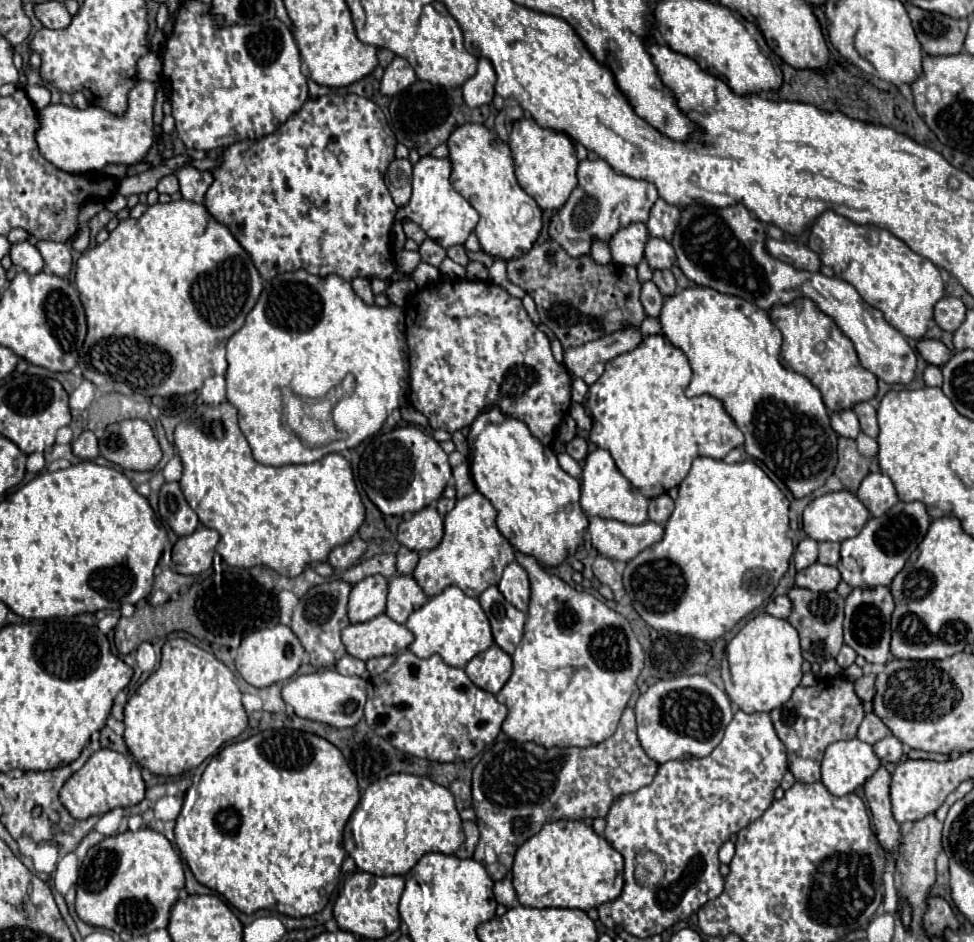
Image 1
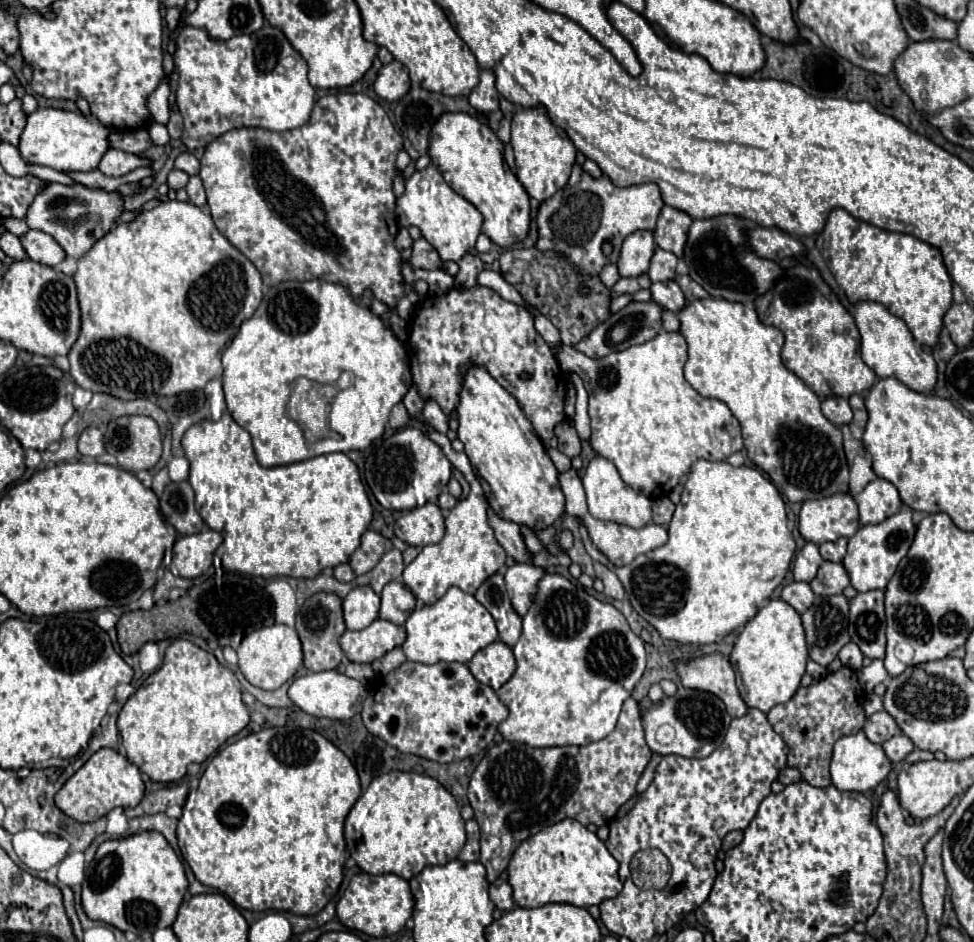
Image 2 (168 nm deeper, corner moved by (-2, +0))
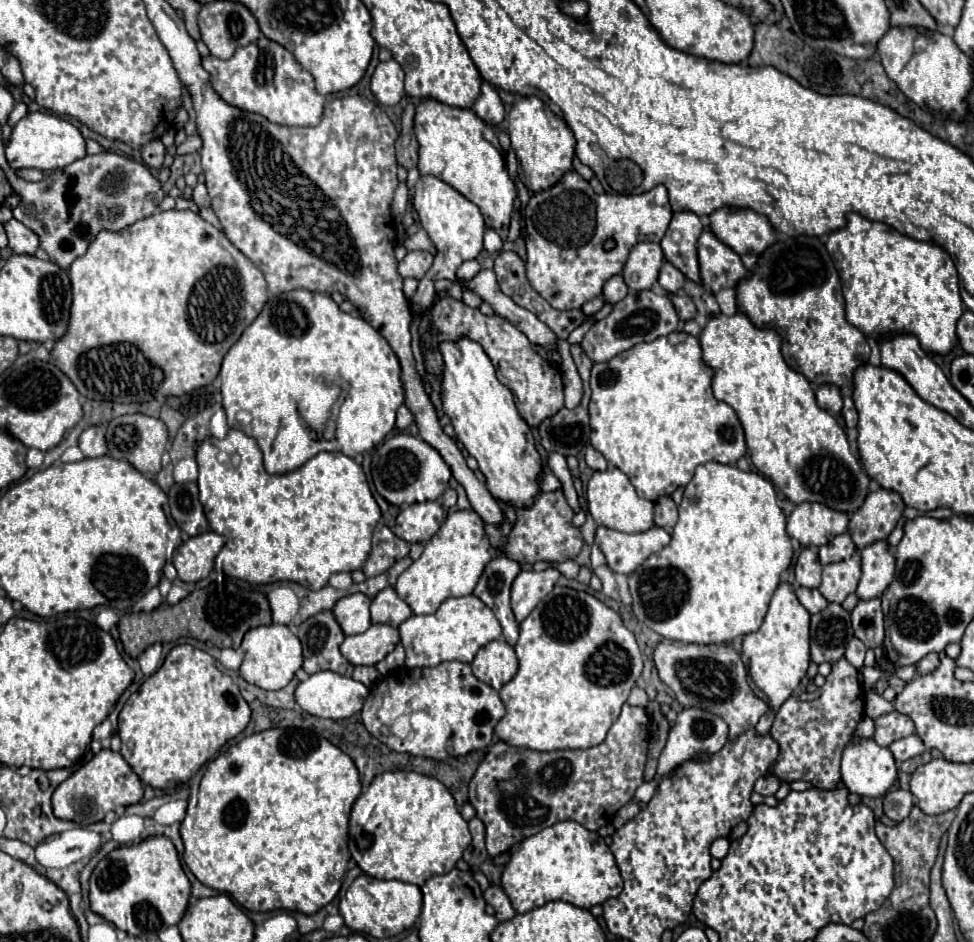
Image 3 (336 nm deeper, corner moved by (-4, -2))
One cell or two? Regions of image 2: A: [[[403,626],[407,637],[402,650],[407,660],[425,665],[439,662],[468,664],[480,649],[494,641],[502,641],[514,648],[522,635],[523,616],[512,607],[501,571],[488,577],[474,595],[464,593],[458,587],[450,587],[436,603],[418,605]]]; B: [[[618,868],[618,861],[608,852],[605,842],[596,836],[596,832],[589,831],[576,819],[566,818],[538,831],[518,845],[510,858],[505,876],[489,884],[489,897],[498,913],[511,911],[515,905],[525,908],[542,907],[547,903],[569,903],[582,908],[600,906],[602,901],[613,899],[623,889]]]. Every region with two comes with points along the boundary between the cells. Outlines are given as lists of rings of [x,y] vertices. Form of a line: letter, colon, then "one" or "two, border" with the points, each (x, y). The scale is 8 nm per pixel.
A: two, border (474, 595), (493, 618), (499, 639)
B: two, border (505, 875), (512, 890), (516, 904)

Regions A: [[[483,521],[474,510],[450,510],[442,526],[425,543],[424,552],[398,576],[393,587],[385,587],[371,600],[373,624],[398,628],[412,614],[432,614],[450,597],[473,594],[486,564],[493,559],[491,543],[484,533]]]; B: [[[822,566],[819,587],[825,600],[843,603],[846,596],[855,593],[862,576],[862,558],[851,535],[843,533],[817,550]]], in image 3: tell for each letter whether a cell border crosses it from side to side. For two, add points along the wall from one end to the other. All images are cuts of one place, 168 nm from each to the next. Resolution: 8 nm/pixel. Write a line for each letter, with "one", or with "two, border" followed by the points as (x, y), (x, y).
A: two, border (393, 587), (393, 590), (413, 613)
B: two, border (856, 551), (844, 560), (823, 564)

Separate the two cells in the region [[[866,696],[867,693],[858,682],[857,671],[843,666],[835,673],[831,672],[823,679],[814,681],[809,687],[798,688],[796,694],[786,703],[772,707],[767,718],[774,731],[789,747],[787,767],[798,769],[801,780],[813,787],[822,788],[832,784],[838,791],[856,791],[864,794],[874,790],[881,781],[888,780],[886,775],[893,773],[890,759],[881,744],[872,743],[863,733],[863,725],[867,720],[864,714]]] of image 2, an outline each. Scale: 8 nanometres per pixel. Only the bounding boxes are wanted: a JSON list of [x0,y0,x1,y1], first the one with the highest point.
[[767,666,867,787],[829,730,892,794]]

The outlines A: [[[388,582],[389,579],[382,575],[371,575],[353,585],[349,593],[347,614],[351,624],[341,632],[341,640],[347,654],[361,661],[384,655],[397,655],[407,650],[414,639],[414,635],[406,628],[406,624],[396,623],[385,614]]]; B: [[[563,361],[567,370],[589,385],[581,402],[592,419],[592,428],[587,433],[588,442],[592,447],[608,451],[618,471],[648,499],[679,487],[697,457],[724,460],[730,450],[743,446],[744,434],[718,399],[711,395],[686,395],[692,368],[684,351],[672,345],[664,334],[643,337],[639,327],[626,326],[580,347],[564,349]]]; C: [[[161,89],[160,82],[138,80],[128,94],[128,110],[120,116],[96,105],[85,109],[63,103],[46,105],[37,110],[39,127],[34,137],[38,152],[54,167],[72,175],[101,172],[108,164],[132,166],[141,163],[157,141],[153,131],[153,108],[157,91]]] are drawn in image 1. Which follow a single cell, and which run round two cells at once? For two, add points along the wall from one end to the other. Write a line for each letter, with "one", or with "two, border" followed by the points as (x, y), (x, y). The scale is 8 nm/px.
A: two, border (384, 613), (382, 612), (364, 622), (351, 624)
B: two, border (644, 337), (634, 348), (611, 358), (603, 366), (599, 376), (589, 386)
C: one

